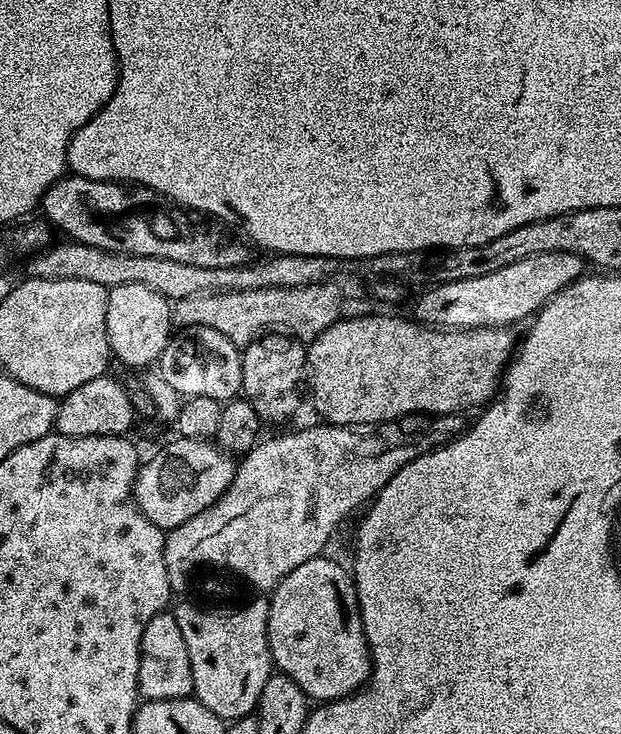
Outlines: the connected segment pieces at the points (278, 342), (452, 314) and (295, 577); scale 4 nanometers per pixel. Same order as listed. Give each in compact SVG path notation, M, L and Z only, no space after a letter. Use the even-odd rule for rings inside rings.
M265 334L242 349L242 392L265 425L280 424L300 408L300 387L306 384L308 349L287 334Z
M573 252L534 254L510 266L502 266L502 270L494 270L494 274L429 287L421 291L424 293L417 298L411 315L419 323L440 330L516 326L519 320L535 317L550 298L585 275L584 267L584 257Z
M321 554L290 570L280 585L272 589L268 602L268 649L272 663L312 702L346 700L355 696L372 674L372 653L368 651L368 639L362 626L355 579L345 565L343 568L338 561L326 557Z

